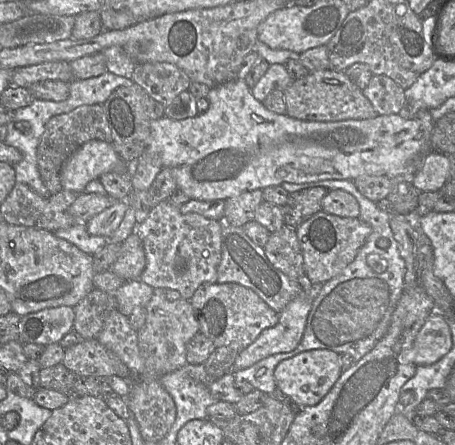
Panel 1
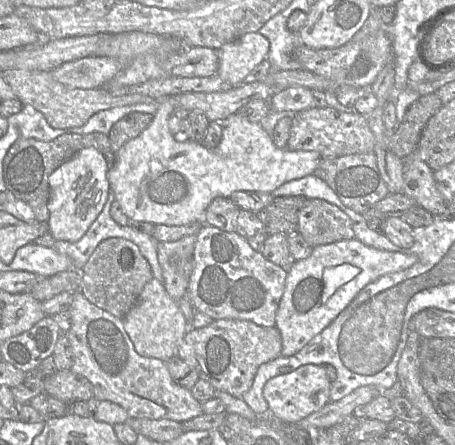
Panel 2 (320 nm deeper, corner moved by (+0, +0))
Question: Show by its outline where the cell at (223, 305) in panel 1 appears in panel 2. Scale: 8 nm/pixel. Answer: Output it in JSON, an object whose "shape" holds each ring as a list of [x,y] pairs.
{"shape":[[[214,320],[203,328],[191,327],[179,347],[179,357],[193,367],[200,379],[236,398],[251,388],[258,368],[281,356],[282,339],[276,327],[262,327],[247,320]]]}

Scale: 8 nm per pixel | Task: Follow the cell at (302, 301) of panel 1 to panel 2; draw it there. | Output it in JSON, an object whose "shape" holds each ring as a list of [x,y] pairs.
{"shape":[[[355,238],[317,246],[306,259],[292,261],[275,318],[275,327],[282,339],[281,356],[298,353],[330,325],[365,286],[381,276],[408,269],[417,261],[414,254],[379,250]]]}

